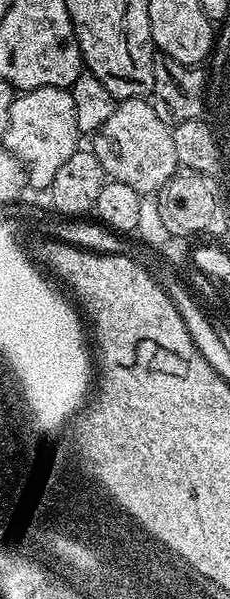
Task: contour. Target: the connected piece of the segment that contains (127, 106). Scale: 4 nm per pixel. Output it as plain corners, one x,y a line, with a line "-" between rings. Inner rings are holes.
145,98
118,101
115,112
92,135
91,142
93,154
103,164
106,179
127,184
143,196
156,195
179,170
173,131
159,120
152,101

